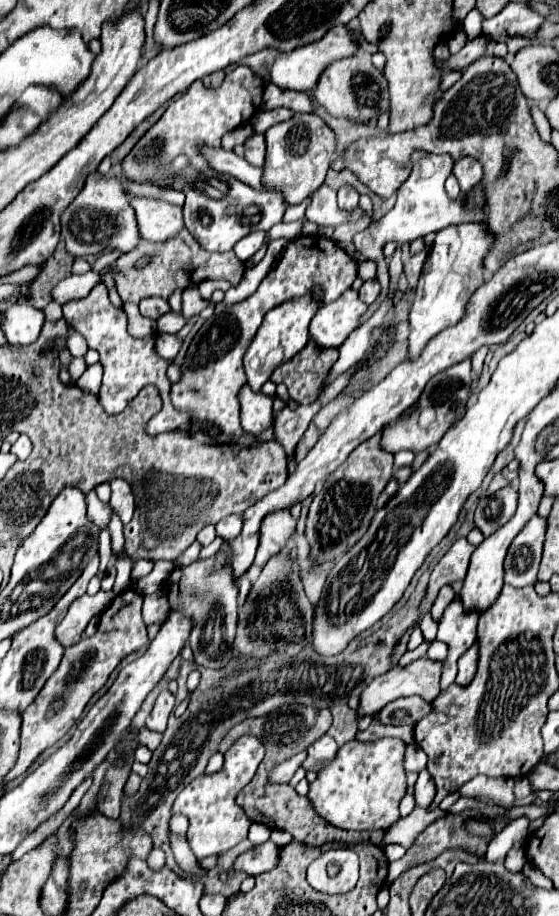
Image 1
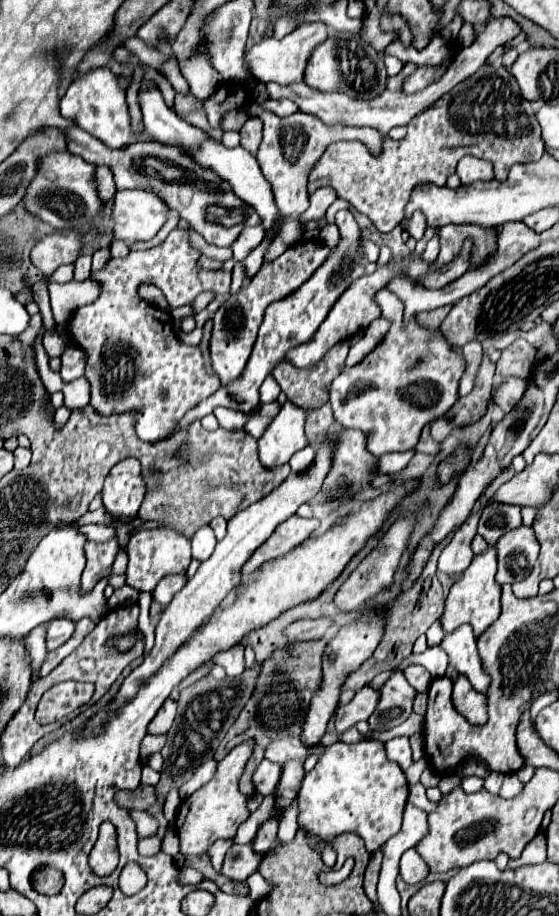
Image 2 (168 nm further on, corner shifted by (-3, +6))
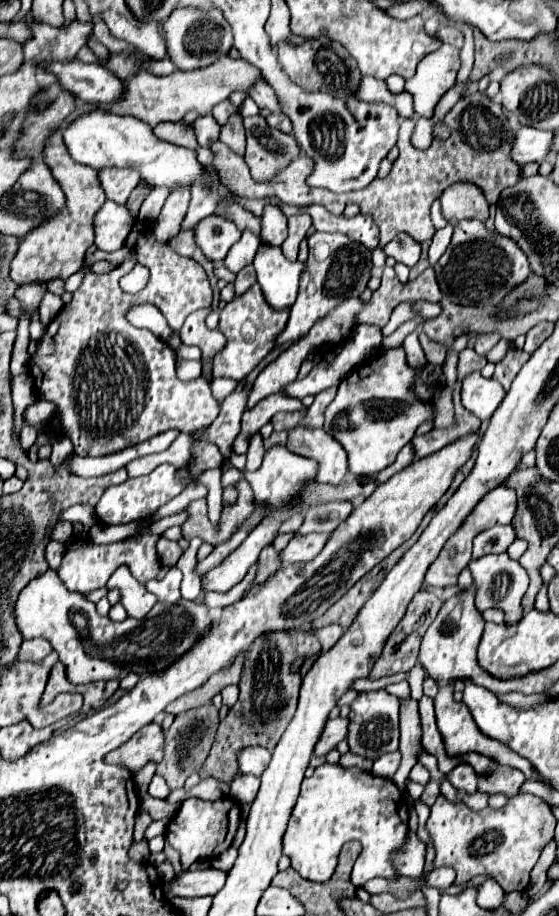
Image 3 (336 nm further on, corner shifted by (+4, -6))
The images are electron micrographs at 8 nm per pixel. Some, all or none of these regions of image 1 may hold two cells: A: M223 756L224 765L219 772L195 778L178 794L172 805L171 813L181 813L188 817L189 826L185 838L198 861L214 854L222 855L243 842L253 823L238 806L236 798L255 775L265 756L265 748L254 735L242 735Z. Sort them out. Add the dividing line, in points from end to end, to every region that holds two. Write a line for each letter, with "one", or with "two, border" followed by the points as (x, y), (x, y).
A: one

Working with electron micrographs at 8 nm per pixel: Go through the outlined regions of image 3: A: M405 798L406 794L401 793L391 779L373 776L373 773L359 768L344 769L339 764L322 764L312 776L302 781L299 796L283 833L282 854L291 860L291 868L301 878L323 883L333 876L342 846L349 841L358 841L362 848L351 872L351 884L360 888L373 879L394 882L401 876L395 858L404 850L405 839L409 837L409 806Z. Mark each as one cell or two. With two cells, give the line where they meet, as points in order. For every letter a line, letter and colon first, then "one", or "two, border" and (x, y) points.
A: one

